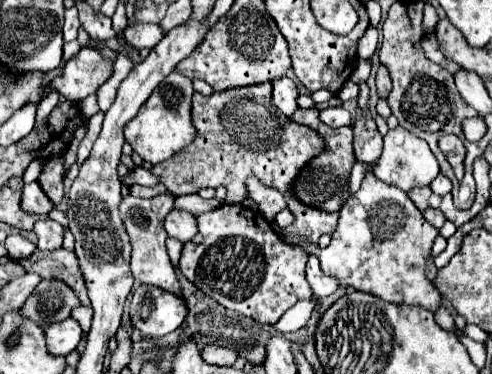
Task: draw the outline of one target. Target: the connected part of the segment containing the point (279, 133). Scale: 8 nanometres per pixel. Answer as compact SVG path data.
M261 83L261 85L247 85L247 87L237 87L213 95L193 95L193 125L197 127L197 137L193 145L181 149L175 153L171 159L159 163L153 167L153 173L161 177L161 183L173 193L173 195L187 195L187 193L197 193L203 187L219 187L223 185L227 189L227 203L241 205L249 195L245 189L245 181L253 175L257 177L263 185L275 187L281 193L285 193L285 201L289 205L289 211L293 213L295 221L287 228L279 228L275 223L276 230L291 243L317 243L321 235L333 233L337 227L339 213L325 213L321 209L313 209L311 205L301 205L297 197L293 197L293 177L301 173L301 169L325 149L325 141L321 141L319 133L315 129L307 129L305 125L297 125L295 121L289 121L287 115L283 115L275 105L273 105L273 87L271 83Z

